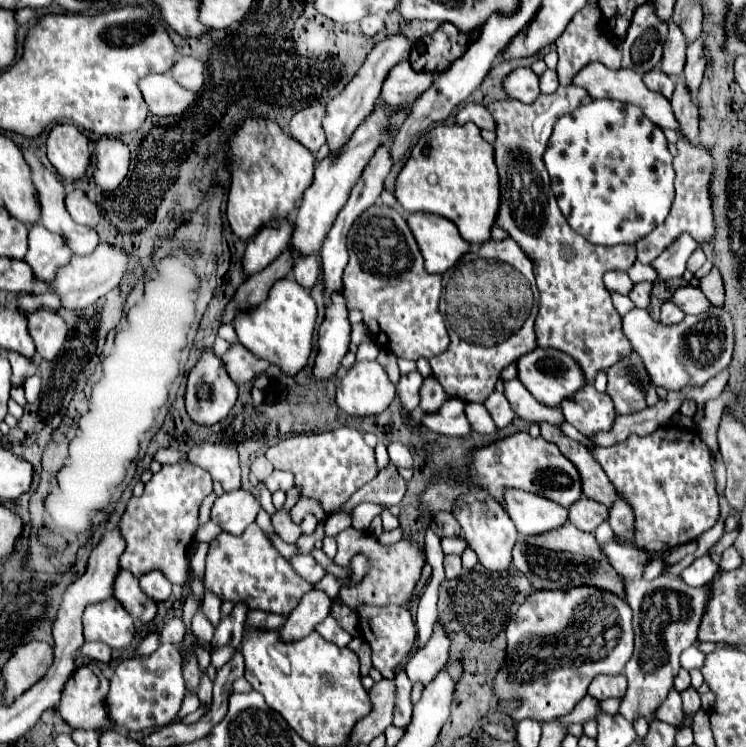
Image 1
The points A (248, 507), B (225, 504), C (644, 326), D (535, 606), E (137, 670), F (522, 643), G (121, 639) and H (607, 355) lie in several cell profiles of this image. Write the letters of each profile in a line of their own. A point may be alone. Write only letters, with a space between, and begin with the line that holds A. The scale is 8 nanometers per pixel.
A B
C
D F
E
G
H

